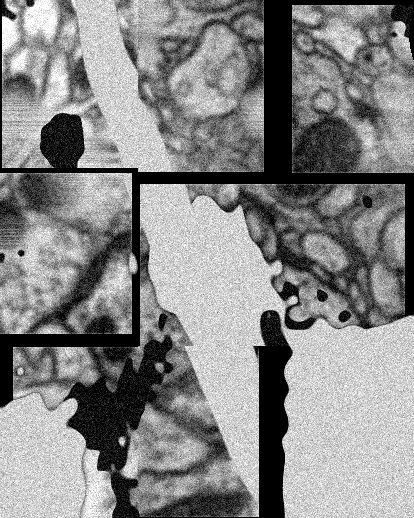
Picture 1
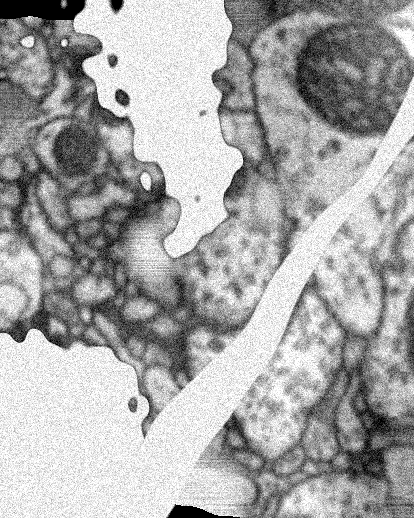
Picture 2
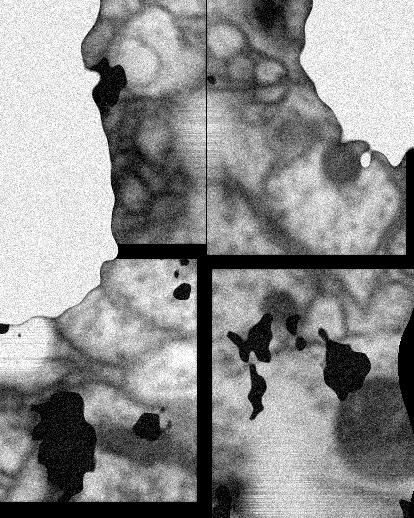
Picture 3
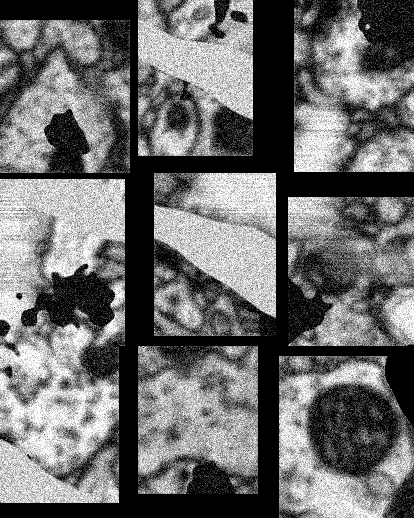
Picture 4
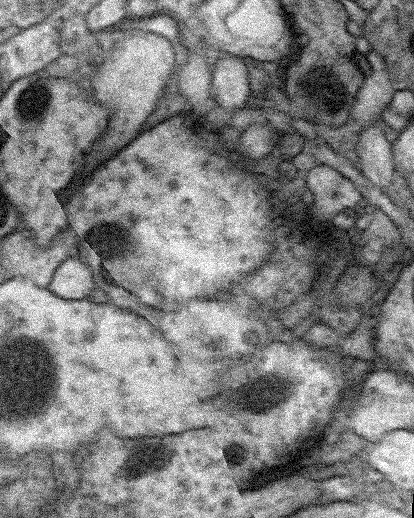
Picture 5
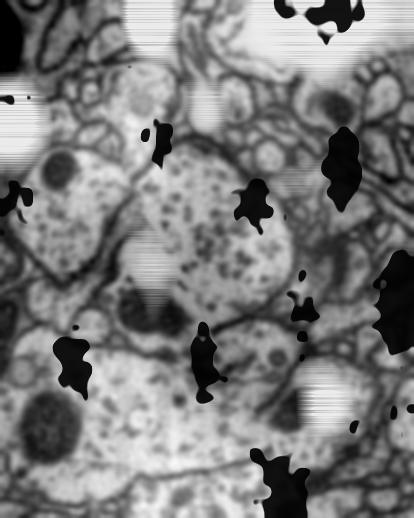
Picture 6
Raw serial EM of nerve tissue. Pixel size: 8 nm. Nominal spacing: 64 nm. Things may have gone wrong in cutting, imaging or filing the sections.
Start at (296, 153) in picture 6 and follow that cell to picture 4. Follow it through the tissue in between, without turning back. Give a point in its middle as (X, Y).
(356, 210)

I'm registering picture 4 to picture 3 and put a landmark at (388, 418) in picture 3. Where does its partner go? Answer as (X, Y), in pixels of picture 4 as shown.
(358, 438)

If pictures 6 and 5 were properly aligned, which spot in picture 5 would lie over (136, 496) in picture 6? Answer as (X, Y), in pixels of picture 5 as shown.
(102, 453)

